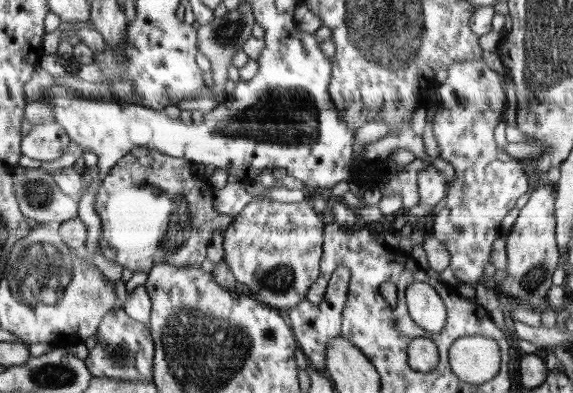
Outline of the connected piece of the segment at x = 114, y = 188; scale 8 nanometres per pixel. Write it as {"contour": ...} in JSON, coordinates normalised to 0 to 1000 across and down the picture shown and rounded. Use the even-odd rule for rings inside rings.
{"contour":[[[234,374],[195,425],[188,450],[175,463],[166,499],[166,537],[178,562],[180,606],[175,628],[182,651],[187,662],[206,664],[215,682],[255,697],[260,697],[272,672],[284,669],[305,679],[351,679],[372,593],[382,593],[382,583],[396,585],[405,557],[403,550],[375,537],[372,483],[363,461],[351,461],[347,450],[330,445],[323,405],[302,402],[276,379]]]}

